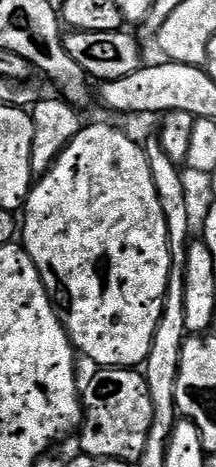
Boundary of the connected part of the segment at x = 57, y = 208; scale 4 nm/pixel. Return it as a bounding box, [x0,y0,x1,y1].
[19,123,173,368]

